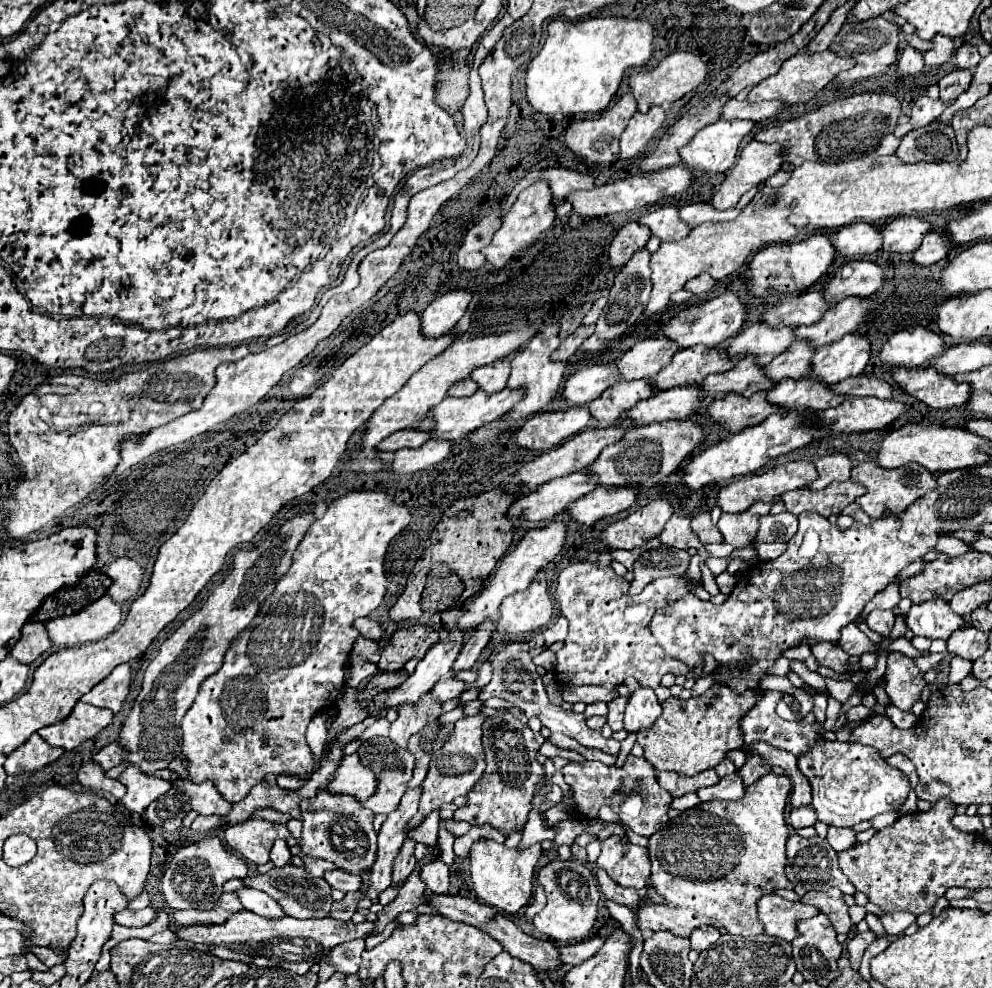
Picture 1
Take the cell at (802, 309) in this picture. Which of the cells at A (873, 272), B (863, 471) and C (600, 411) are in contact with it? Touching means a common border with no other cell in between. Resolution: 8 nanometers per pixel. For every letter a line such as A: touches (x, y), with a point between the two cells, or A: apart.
A: touches (826, 298)
B: apart
C: apart

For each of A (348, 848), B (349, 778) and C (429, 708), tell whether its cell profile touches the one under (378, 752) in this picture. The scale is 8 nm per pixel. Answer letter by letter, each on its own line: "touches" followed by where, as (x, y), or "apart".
A: touches (366, 808)
B: touches (373, 775)
C: touches (396, 744)

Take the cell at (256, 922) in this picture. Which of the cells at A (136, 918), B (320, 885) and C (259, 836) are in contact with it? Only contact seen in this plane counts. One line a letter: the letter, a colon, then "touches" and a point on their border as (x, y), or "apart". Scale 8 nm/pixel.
A: apart
B: touches (306, 918)
C: apart

